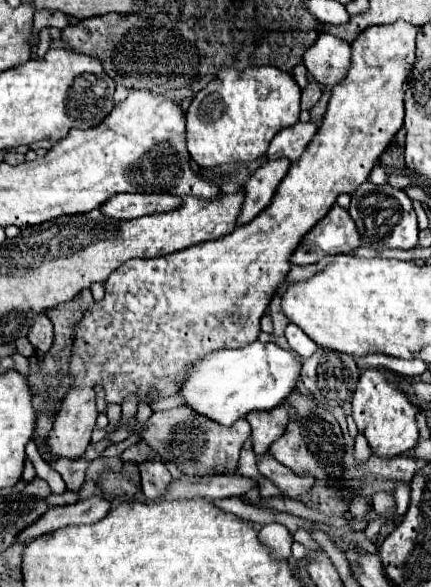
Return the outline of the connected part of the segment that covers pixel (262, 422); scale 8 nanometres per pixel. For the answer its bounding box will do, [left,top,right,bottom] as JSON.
[247,402,289,456]

